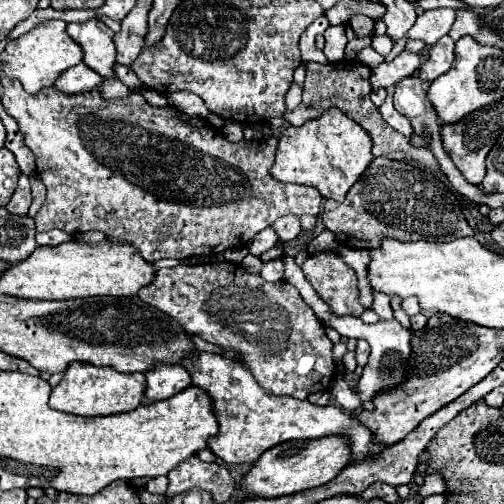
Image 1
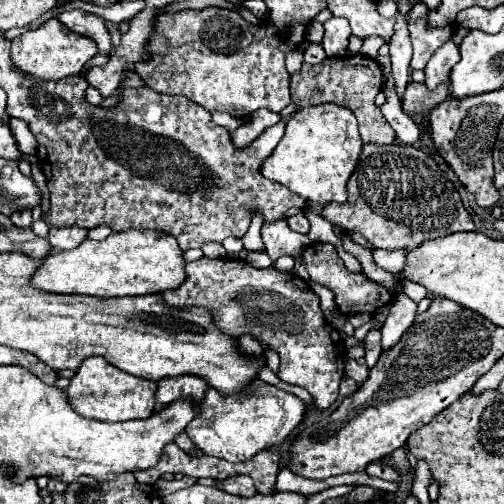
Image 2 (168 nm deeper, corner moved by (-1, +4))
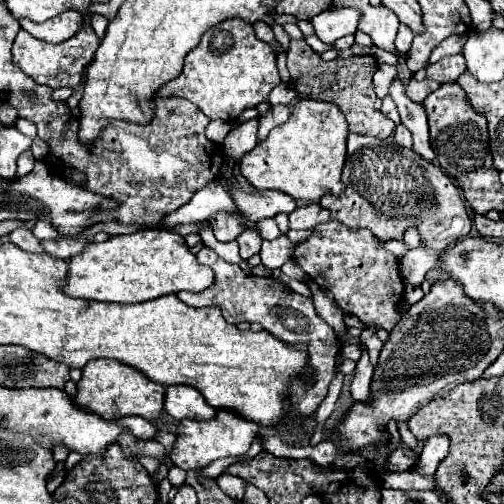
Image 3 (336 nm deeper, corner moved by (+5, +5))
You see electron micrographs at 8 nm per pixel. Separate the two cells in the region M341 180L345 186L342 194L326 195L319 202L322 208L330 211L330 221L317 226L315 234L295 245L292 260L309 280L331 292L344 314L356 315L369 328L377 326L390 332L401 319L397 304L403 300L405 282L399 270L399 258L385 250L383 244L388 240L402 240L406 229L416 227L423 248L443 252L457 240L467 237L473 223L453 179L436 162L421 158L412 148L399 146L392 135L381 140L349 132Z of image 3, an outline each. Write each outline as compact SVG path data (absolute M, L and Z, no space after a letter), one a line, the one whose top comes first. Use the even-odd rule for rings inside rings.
M349 132L347 137L347 155L341 180L345 190L341 195L326 195L320 199L320 206L330 211L332 219L351 230L368 229L376 239L382 242L402 240L406 229L416 227L420 242L428 251L445 251L448 246L467 237L473 227L472 220L465 209L465 201L453 179L444 173L436 162L421 158L412 148L399 146L393 136L378 139L373 136L357 135Z
M331 218L317 226L315 234L295 245L292 260L302 268L309 280L331 292L344 314L356 315L369 328L377 326L390 332L401 319L397 304L403 300L405 282L399 270L399 258L385 250L383 244L384 242L376 239L368 229L351 230Z

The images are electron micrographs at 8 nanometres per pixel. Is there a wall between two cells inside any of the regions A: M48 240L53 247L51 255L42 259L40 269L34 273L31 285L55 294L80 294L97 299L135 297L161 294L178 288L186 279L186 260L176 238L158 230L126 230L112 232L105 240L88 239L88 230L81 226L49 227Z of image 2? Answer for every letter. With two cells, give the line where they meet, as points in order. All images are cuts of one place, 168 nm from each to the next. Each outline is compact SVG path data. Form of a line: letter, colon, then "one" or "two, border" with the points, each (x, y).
A: two, border (87, 239), (84, 239), (71, 249), (53, 249)

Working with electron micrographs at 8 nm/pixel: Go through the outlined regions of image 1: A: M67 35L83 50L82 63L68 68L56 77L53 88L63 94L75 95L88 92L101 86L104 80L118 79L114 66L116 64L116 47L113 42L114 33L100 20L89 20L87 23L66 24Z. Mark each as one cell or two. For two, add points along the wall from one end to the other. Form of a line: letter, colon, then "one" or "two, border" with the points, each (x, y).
A: two, border (81, 63), (85, 63), (104, 79)

